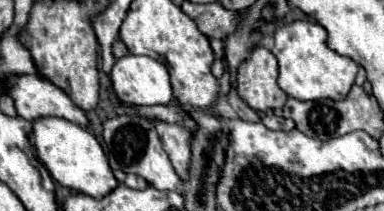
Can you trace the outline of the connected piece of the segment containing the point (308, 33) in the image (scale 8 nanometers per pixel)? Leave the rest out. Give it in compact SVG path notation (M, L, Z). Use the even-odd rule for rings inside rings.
M292 21L282 25L274 33L276 45L272 53L280 65L278 85L280 89L294 99L344 99L354 85L358 65L350 57L342 57L326 45L326 29L312 21Z

